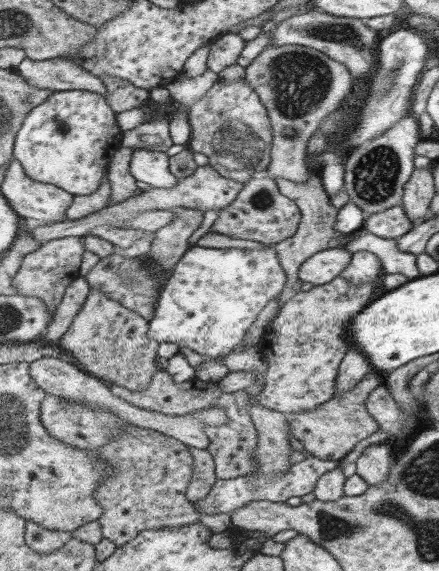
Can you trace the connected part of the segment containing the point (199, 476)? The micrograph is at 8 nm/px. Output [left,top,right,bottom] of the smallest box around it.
[185,447,216,503]

